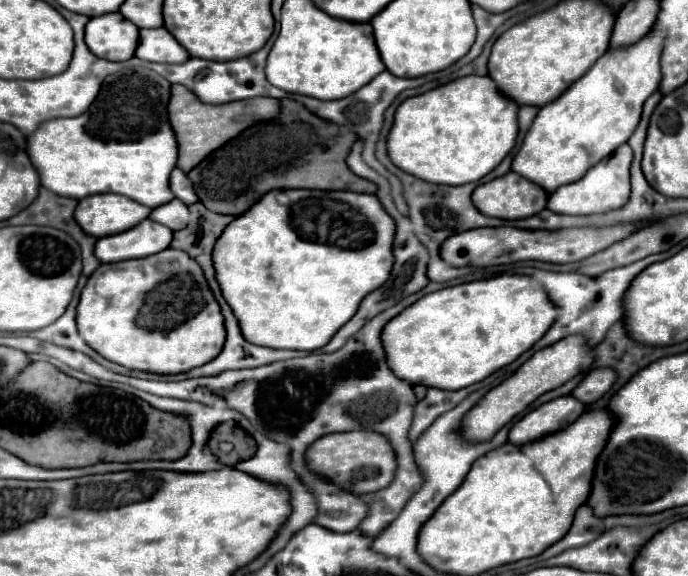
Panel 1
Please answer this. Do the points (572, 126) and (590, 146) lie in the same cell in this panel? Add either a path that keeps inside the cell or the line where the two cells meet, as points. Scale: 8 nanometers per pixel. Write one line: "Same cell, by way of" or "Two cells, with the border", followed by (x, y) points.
Same cell, by way of (582, 136)

